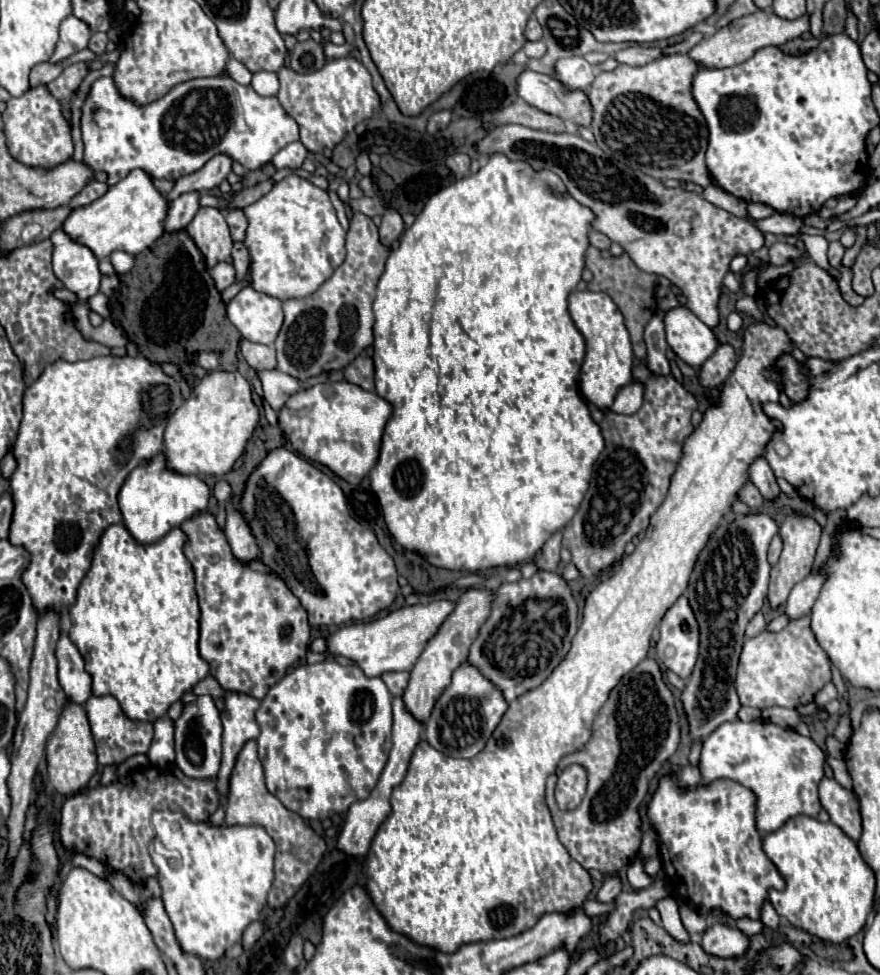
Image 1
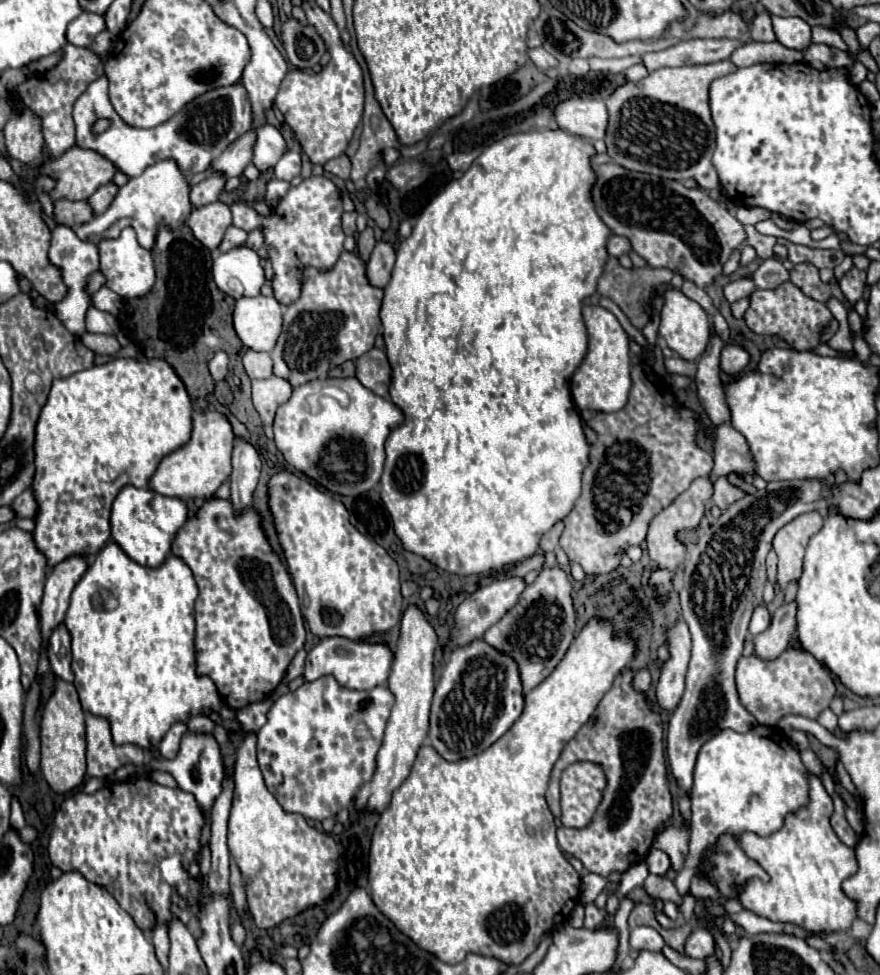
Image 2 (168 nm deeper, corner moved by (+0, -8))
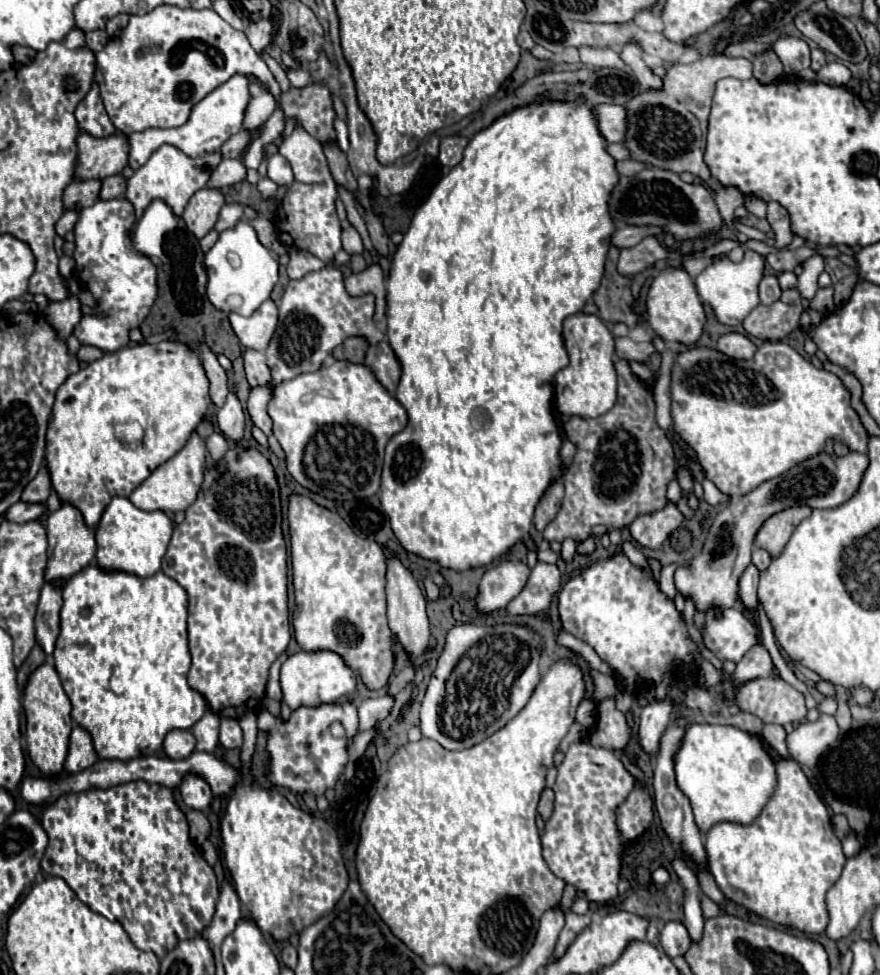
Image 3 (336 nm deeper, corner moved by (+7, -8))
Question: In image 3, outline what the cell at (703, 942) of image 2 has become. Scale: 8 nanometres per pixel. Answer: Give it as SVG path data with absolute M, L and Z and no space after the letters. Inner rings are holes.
M668 921L668 923L664 923L664 927L658 933L658 943L664 949L664 953L674 959L676 955L686 953L688 945L690 945L690 935L682 923Z

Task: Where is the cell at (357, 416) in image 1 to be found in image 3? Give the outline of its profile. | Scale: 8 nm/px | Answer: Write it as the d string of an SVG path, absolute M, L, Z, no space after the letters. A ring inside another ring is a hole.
M334 361L332 365L320 367L314 373L302 373L290 381L276 383L268 413L274 421L274 435L286 451L290 475L312 493L334 501L366 499L380 489L386 443L392 435L400 433L408 425L406 409L382 387L374 373L370 373L370 367L350 361ZM318 391L328 391L328 397L322 397Z

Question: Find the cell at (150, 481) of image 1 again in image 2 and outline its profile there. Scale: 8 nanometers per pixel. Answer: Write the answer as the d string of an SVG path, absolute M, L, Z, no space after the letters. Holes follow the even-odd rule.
M127 485L119 491L111 509L111 539L139 565L157 567L171 551L171 543L187 521L187 501L179 497L165 497L153 489L137 489Z

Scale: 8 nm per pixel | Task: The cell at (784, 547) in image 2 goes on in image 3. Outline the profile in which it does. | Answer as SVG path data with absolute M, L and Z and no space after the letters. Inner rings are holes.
M790 507L784 509L782 513L774 513L774 517L768 517L758 531L758 537L754 539L756 547L764 547L772 557L778 557L782 549L786 547L786 541L798 527L802 519L806 519L812 513L810 507Z

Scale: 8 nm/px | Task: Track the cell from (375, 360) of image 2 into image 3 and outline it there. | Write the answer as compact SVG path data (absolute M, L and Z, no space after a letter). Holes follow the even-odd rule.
M384 341L378 345L370 345L364 363L374 371L376 379L394 395L398 381L400 381L402 367L400 367L400 361L398 361L396 353L392 351L390 343Z

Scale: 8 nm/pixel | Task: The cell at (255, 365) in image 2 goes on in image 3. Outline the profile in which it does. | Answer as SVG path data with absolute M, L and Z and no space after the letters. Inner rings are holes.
M246 349L246 353L244 353L244 369L246 369L246 377L248 377L250 387L272 385L270 369L266 365L266 355L262 351Z

